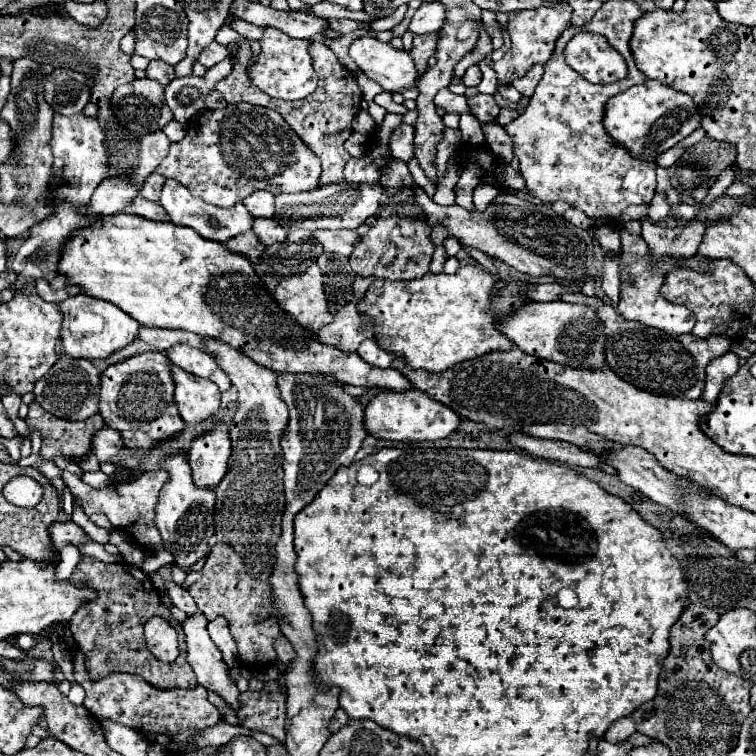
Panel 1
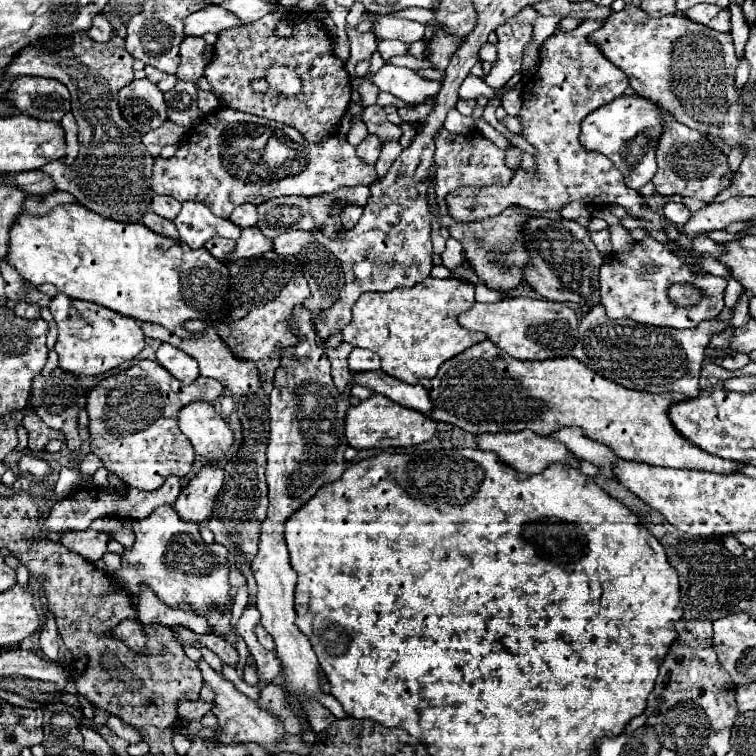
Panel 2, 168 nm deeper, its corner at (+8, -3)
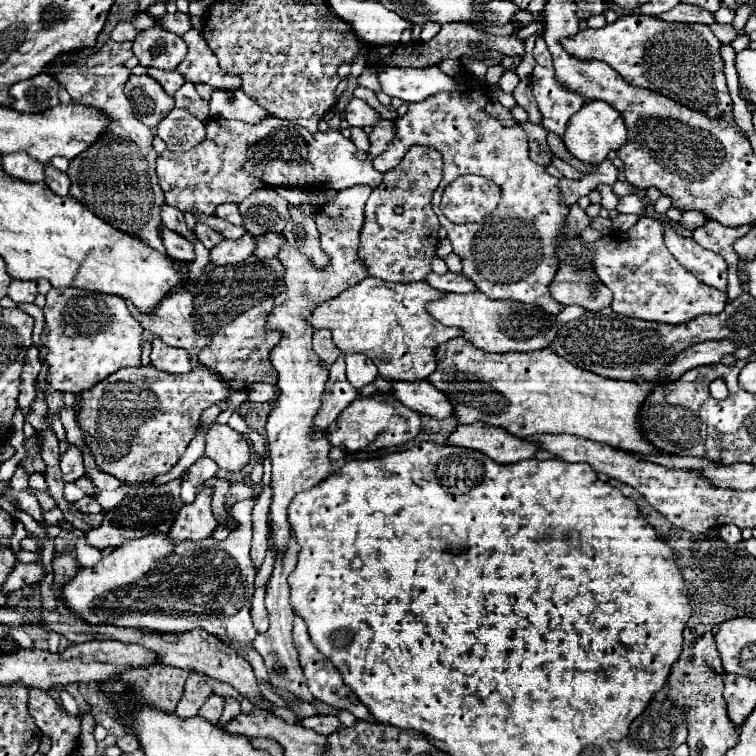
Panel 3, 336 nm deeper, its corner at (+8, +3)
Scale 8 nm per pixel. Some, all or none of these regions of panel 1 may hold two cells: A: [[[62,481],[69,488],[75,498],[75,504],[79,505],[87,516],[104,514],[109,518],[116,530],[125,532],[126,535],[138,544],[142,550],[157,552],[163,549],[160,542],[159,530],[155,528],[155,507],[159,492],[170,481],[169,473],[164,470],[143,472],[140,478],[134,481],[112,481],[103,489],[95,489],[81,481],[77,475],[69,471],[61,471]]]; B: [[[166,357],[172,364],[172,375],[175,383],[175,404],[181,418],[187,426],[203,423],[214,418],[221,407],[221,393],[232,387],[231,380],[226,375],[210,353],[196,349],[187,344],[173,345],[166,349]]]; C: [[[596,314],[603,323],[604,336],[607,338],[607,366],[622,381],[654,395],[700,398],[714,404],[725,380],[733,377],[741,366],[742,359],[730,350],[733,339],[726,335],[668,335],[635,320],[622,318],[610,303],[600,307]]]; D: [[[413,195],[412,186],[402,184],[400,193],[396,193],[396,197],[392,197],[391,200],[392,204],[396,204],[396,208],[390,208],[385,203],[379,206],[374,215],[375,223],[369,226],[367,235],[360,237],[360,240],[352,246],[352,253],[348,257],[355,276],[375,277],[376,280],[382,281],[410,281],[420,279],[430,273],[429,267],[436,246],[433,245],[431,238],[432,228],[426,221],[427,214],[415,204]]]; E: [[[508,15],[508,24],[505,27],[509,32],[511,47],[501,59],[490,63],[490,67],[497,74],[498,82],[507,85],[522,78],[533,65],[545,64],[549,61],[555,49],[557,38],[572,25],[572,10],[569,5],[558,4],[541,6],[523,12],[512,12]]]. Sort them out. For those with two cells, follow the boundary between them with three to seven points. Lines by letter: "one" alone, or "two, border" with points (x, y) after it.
A: one
B: two, border (172, 366), (174, 365), (192, 375), (207, 378), (222, 391)
C: two, border (730, 350), (716, 356), (706, 366), (704, 387), (700, 397)
D: one
E: one

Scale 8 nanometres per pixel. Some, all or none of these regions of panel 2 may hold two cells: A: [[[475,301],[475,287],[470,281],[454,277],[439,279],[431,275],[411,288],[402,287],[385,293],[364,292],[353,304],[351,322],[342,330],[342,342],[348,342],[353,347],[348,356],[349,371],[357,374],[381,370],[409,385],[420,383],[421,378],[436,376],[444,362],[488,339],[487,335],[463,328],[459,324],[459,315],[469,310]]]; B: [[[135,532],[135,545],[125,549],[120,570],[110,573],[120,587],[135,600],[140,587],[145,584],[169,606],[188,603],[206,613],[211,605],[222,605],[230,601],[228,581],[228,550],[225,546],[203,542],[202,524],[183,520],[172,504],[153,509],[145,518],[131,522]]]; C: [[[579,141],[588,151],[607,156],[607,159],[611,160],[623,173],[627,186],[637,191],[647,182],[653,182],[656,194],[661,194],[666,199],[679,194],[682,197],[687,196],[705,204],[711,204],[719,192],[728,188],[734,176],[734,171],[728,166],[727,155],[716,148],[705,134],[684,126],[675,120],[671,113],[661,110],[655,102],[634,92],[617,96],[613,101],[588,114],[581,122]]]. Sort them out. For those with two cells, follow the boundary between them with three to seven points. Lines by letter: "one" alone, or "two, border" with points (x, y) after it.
A: two, border (353, 347), (370, 349), (380, 360), (380, 369)
B: one
C: two, border (661, 110), (662, 131), (656, 145), (655, 158), (657, 168), (652, 176), (652, 181)

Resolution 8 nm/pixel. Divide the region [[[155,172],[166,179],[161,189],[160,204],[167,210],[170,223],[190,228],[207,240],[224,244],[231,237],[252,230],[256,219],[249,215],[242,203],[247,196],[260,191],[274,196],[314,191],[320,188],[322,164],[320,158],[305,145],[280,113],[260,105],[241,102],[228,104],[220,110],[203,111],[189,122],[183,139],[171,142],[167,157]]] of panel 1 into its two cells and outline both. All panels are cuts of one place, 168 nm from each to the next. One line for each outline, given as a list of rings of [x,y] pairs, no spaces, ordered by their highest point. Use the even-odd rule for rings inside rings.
[[[241,102],[228,104],[220,110],[203,111],[189,122],[183,139],[171,142],[167,157],[161,161],[155,172],[165,179],[178,181],[188,189],[191,196],[226,208],[240,204],[254,192],[268,192],[277,196],[281,193],[314,191],[320,188],[322,164],[320,158],[305,145],[280,113],[260,105]]]
[[[166,179],[161,189],[161,207],[167,210],[170,223],[190,228],[207,240],[224,244],[231,237],[236,237],[241,233],[252,230],[252,225],[256,219],[252,218],[241,202],[234,207],[217,207],[212,203],[206,203],[203,199],[198,199],[188,193],[188,189],[179,184],[178,181]]]

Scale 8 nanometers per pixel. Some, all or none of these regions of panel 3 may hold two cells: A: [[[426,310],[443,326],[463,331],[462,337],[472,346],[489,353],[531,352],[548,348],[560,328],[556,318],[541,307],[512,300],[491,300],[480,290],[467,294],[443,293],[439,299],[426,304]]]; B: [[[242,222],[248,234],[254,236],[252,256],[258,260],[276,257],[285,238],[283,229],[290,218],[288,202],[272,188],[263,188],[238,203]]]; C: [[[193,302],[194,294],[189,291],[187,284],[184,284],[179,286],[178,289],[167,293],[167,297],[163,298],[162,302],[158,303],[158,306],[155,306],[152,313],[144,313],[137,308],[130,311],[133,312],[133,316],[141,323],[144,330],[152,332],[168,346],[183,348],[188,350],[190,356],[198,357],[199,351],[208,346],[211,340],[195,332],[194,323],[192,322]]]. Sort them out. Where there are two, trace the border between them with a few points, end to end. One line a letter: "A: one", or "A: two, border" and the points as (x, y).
A: one
B: two, border (281, 233), (269, 231), (254, 237)
C: one

